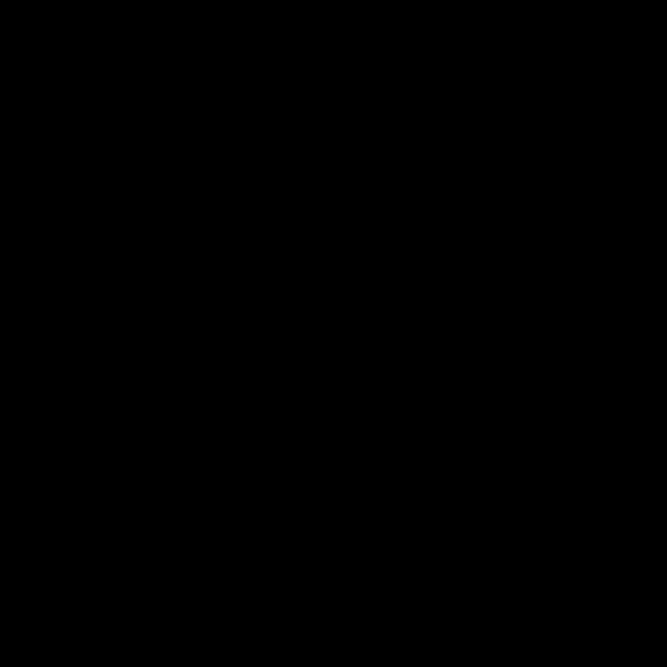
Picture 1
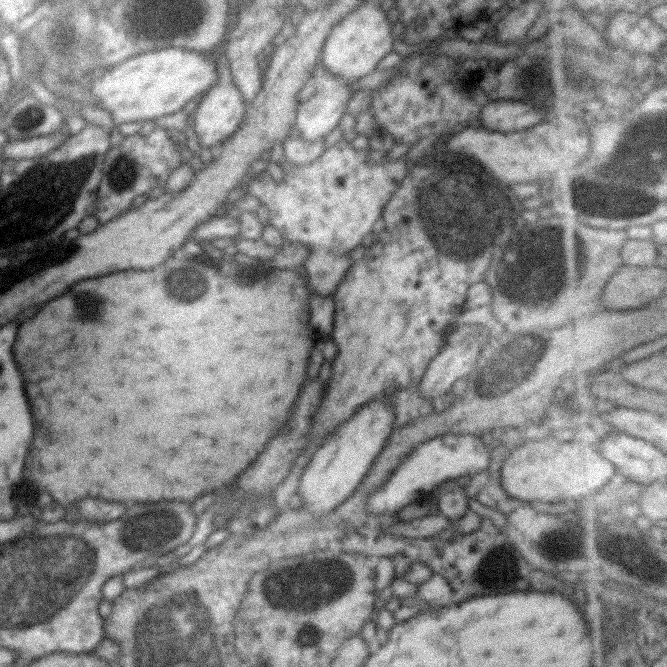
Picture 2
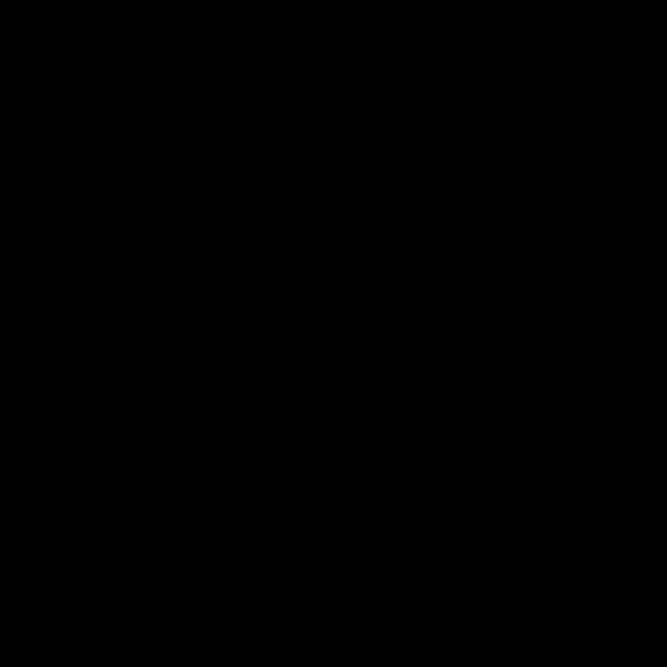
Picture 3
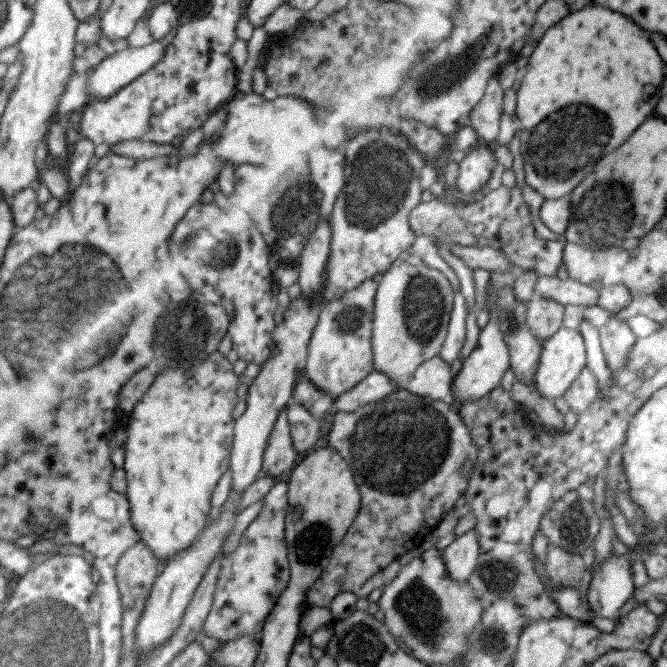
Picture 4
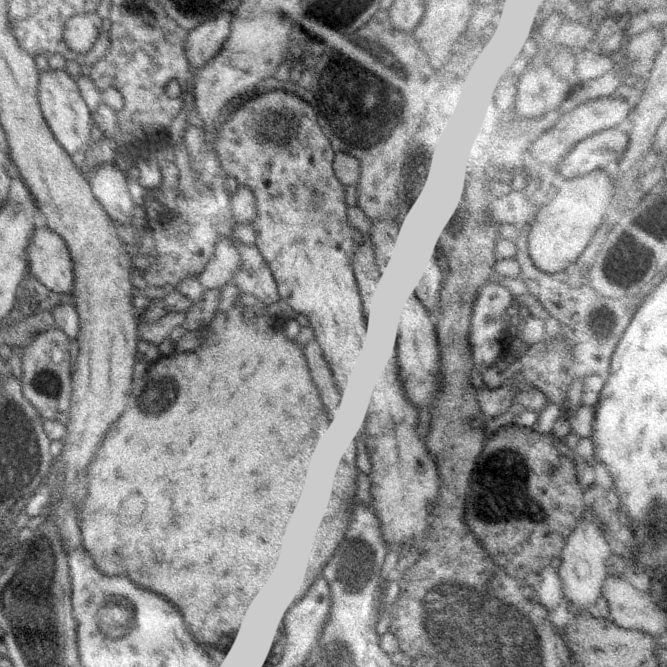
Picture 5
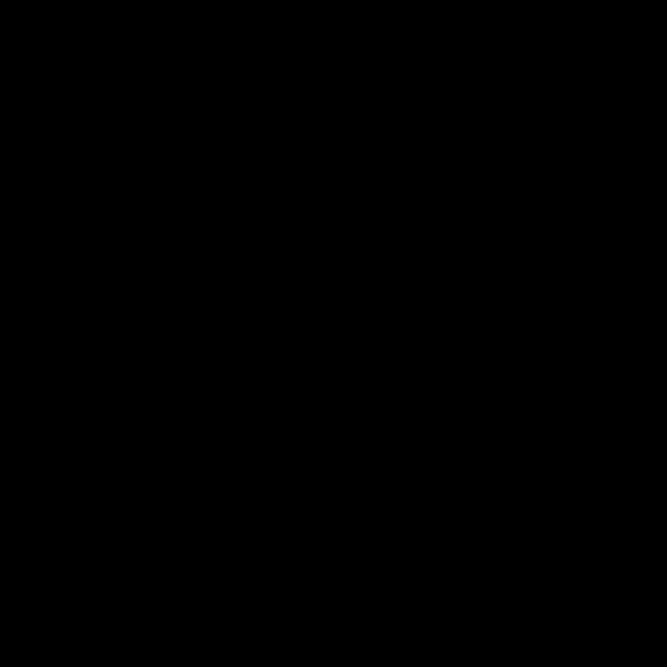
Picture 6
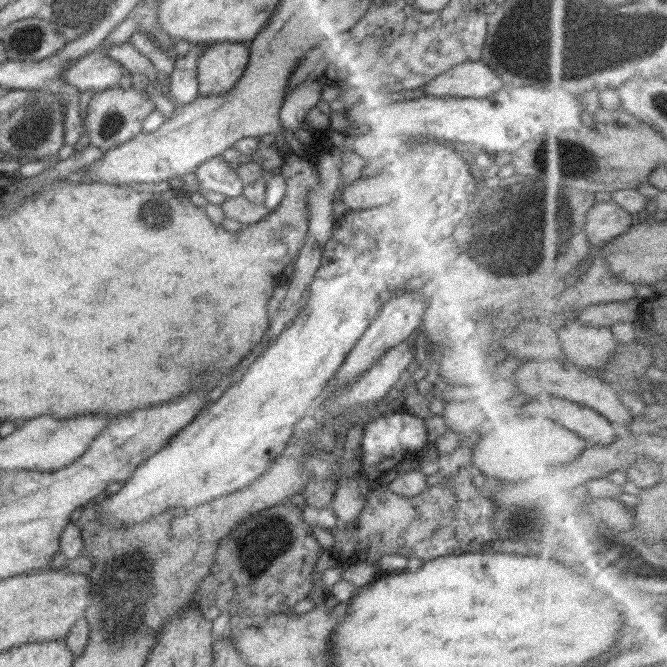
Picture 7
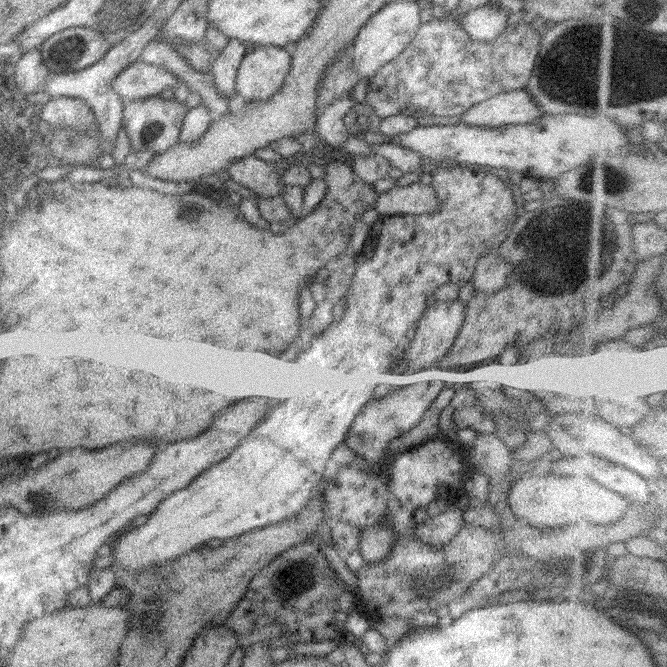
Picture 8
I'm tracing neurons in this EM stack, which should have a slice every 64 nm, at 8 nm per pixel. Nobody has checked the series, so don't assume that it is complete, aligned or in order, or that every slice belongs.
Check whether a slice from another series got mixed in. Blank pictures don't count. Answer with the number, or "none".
4

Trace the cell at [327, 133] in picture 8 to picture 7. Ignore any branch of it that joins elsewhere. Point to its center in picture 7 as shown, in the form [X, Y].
[298, 103]

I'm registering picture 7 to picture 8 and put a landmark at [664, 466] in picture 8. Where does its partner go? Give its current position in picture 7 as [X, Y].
[625, 405]

